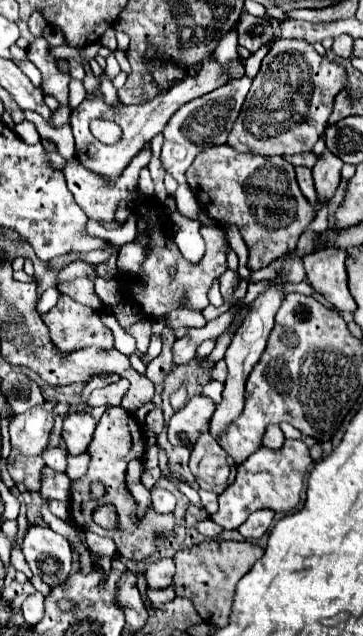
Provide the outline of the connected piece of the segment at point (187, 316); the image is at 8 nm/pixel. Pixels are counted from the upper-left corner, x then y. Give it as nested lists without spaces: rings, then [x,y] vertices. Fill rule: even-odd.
[[[186,308],[186,310],[178,310],[178,312],[170,312],[166,316],[166,324],[172,326],[174,330],[180,328],[180,326],[194,326],[194,328],[198,326],[198,328],[202,328],[206,324],[206,320],[204,320],[202,312],[190,312]]]

